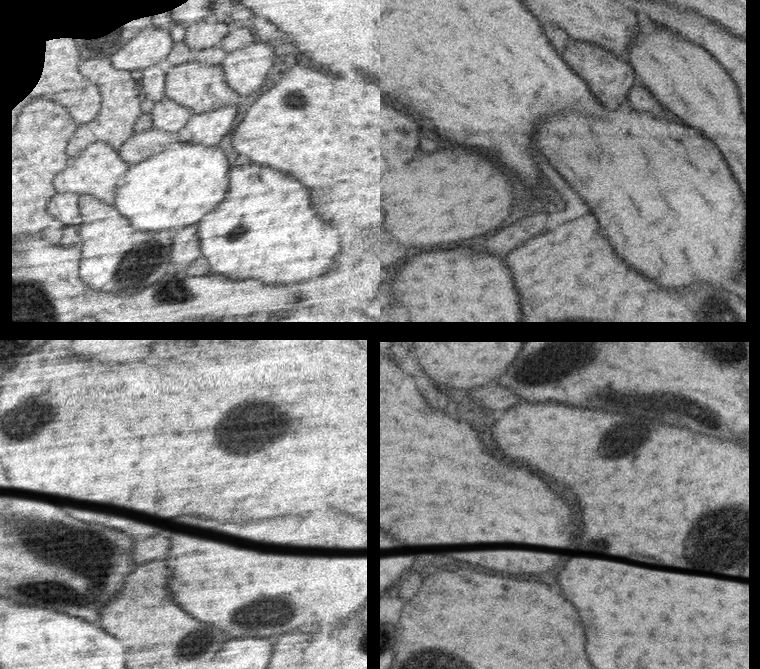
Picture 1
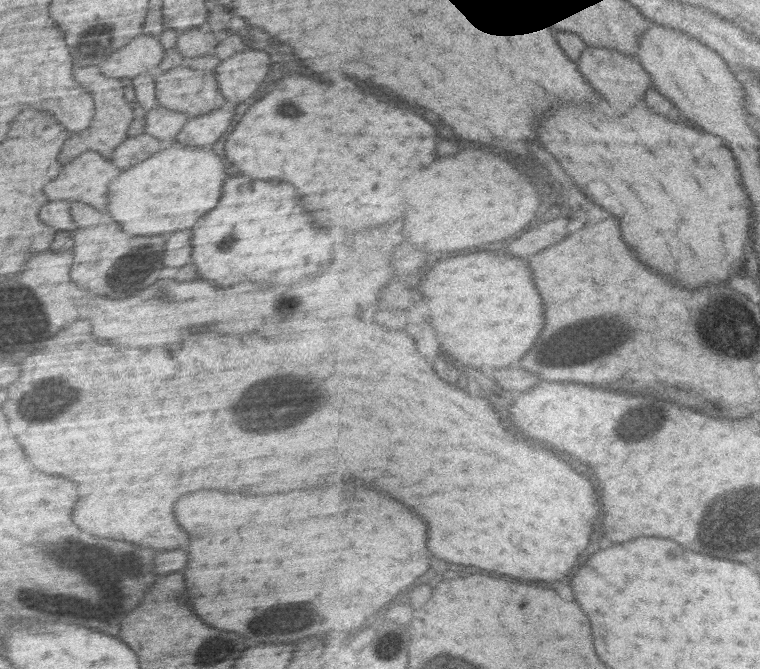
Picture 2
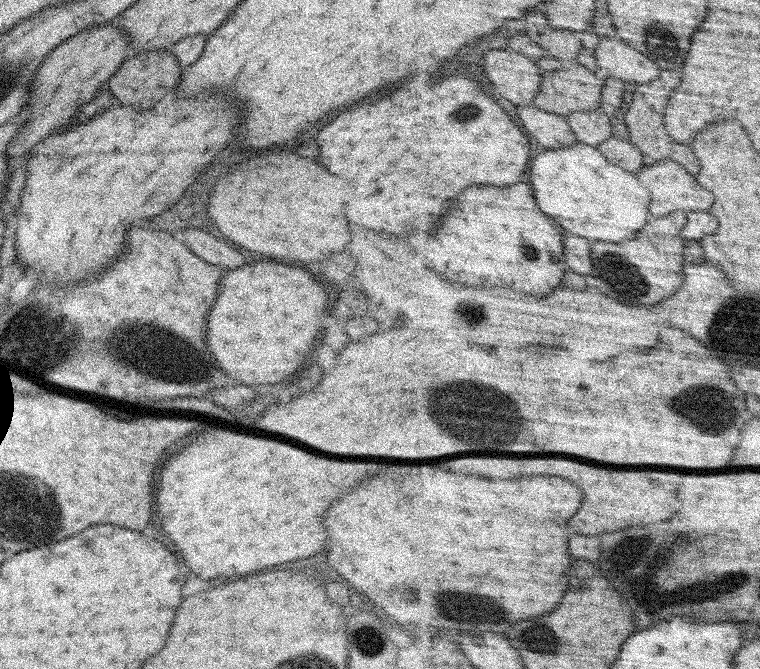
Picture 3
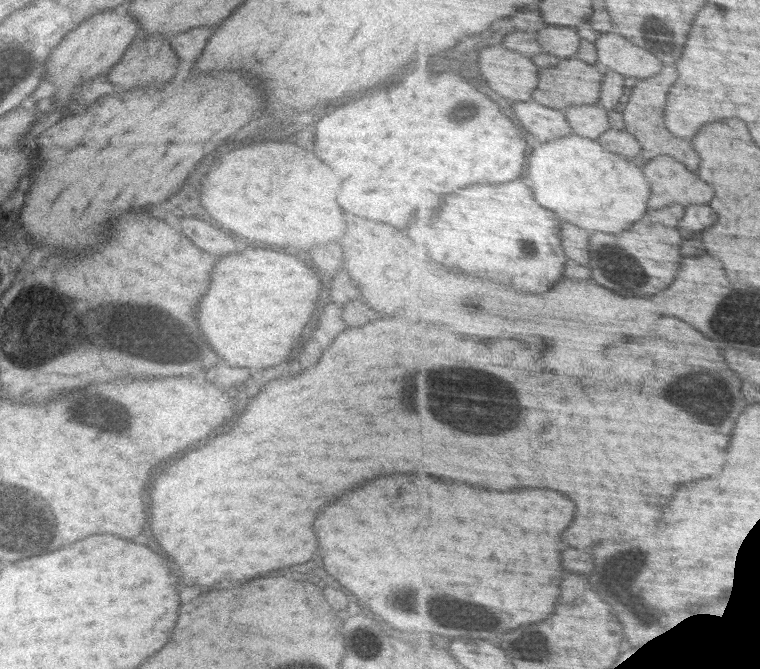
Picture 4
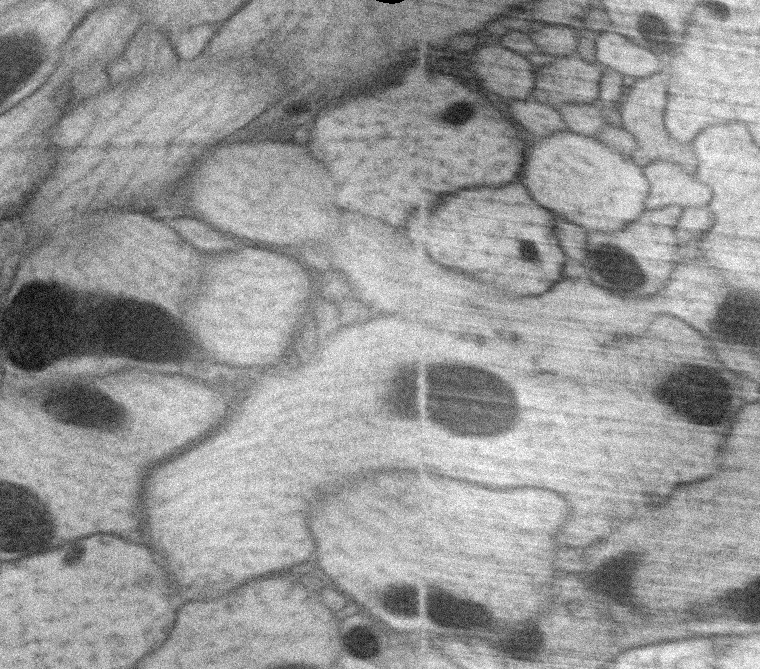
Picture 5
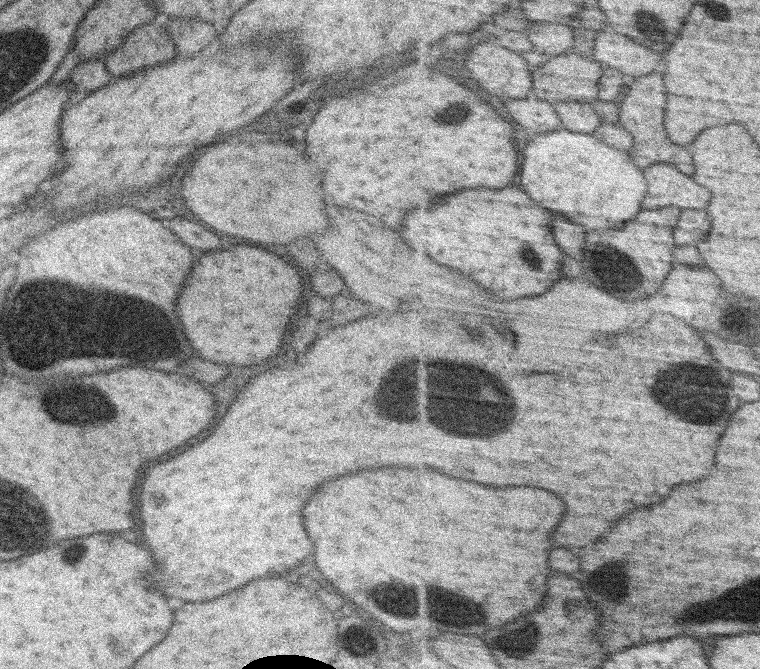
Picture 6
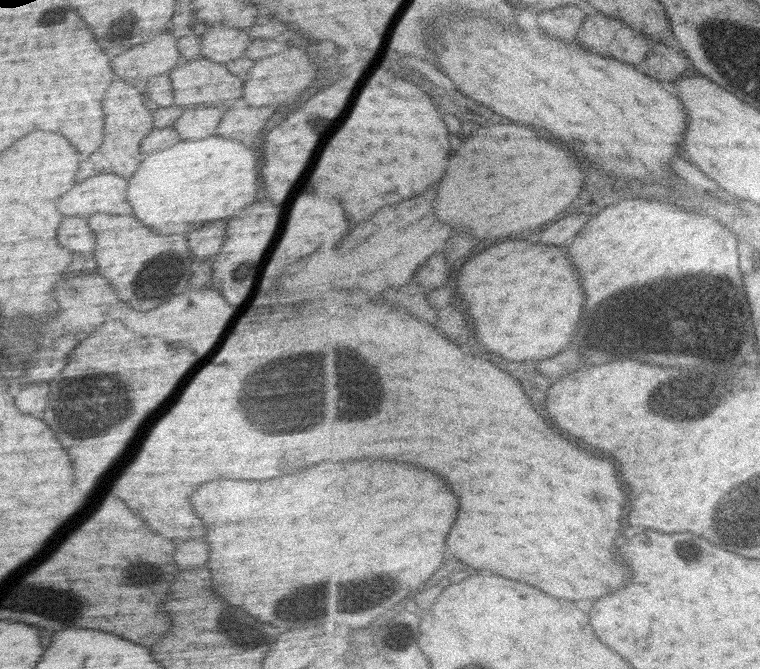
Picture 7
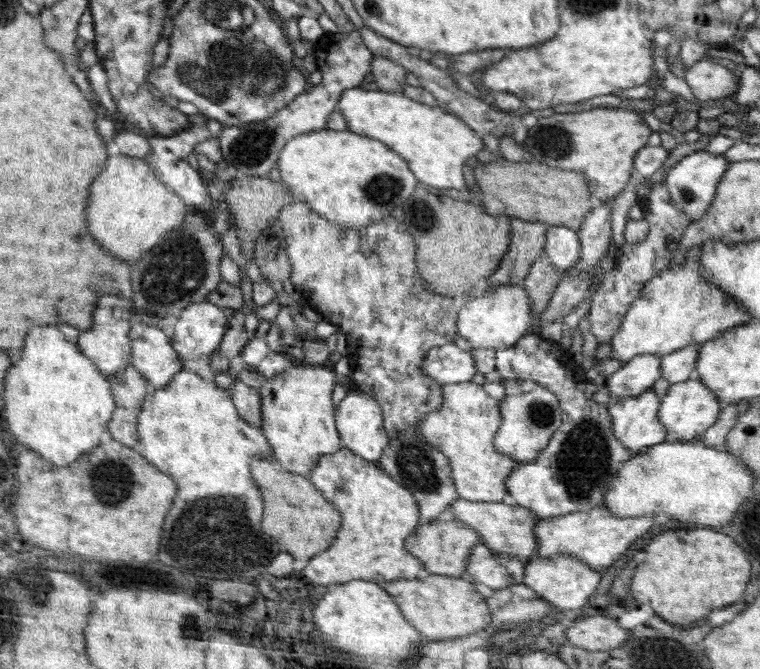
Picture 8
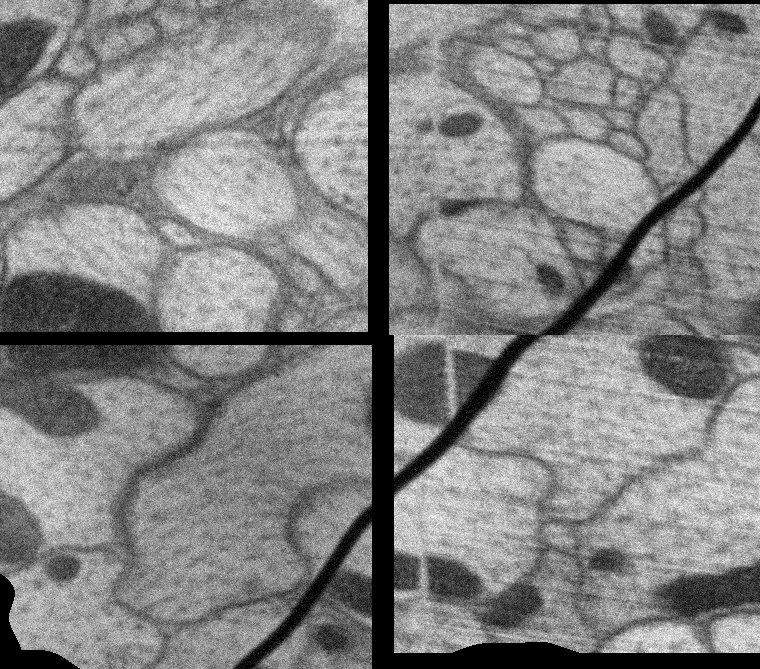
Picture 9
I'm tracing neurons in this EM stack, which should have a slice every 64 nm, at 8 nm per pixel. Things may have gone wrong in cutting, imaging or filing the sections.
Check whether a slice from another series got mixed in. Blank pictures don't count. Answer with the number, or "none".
8

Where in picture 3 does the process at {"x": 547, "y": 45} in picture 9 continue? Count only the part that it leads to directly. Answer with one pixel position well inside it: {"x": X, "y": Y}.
{"x": 566, "y": 45}

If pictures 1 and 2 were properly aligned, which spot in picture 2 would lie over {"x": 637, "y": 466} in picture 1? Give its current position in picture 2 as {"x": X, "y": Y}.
{"x": 649, "y": 451}

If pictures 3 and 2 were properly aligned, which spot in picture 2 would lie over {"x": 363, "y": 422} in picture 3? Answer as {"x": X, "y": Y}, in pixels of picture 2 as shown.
{"x": 394, "y": 408}

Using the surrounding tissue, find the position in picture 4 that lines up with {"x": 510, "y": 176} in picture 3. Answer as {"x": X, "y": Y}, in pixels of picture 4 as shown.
{"x": 511, "y": 172}

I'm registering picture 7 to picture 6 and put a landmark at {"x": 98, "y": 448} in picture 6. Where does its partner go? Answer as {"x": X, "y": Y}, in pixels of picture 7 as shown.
{"x": 657, "y": 445}

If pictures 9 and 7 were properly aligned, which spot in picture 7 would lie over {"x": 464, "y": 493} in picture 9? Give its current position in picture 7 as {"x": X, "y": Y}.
{"x": 289, "y": 519}

